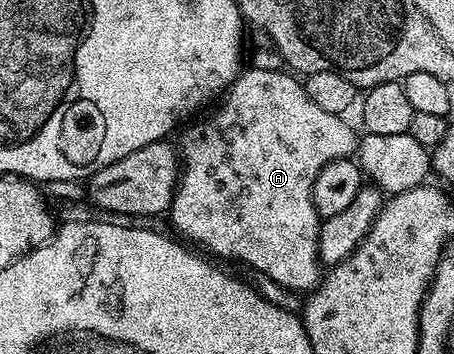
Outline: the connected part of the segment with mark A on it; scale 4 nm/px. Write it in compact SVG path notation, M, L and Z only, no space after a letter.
M243 68L217 102L218 110L195 125L185 126L187 129L183 131L182 138L176 141L180 154L180 176L168 218L179 238L199 250L207 249L202 251L211 258L239 261L263 273L282 289L310 291L320 280L320 218L316 203L312 203L312 187L323 167L341 157L350 157L357 150L360 137L354 134L345 116L316 107L316 103L308 99L305 84L293 72L285 72L281 68L274 71Z

